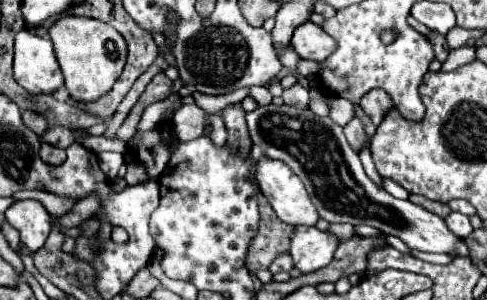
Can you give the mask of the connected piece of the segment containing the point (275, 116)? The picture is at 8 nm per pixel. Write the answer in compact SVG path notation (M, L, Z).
M274 105L270 107L256 107L254 111L246 113L248 121L248 131L250 139L256 147L264 151L266 157L280 159L284 161L304 183L312 203L318 209L318 215L326 219L328 223L354 223L354 225L370 225L380 229L382 233L396 235L400 237L408 247L430 251L430 253L452 253L456 251L458 255L468 255L468 249L460 237L456 237L444 223L442 217L426 211L424 207L414 205L408 199L396 199L390 193L386 193L380 185L376 185L364 171L360 157L356 151L352 151L350 143L344 139L342 127L334 123L330 117L318 117L310 109L298 109L294 105Z

